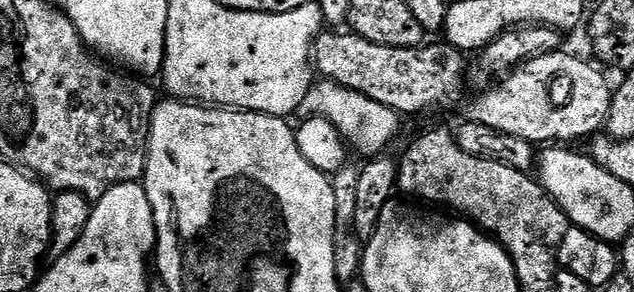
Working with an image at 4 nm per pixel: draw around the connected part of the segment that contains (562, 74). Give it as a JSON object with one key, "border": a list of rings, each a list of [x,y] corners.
{"border":[[[565,52],[544,53],[524,61],[504,79],[498,80],[501,81],[498,85],[483,90],[474,99],[467,114],[468,120],[495,127],[495,131],[503,131],[503,135],[515,135],[515,139],[527,139],[534,143],[573,143],[569,141],[577,141],[580,137],[589,139],[600,134],[606,128],[614,90],[609,87],[608,79],[600,73],[602,70],[596,64],[588,65],[583,58],[572,57]]]}

